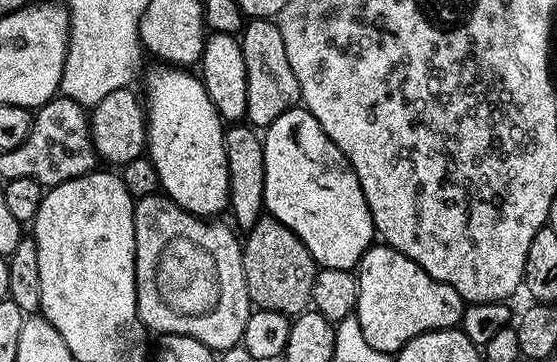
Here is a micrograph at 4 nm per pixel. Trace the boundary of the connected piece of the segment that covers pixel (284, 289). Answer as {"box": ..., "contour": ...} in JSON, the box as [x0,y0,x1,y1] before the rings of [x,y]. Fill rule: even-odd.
{"box":[242,216,317,316],"contour":[[[261,216],[242,242],[248,301],[253,307],[295,316],[309,309],[317,264],[302,240],[277,218]]]}

